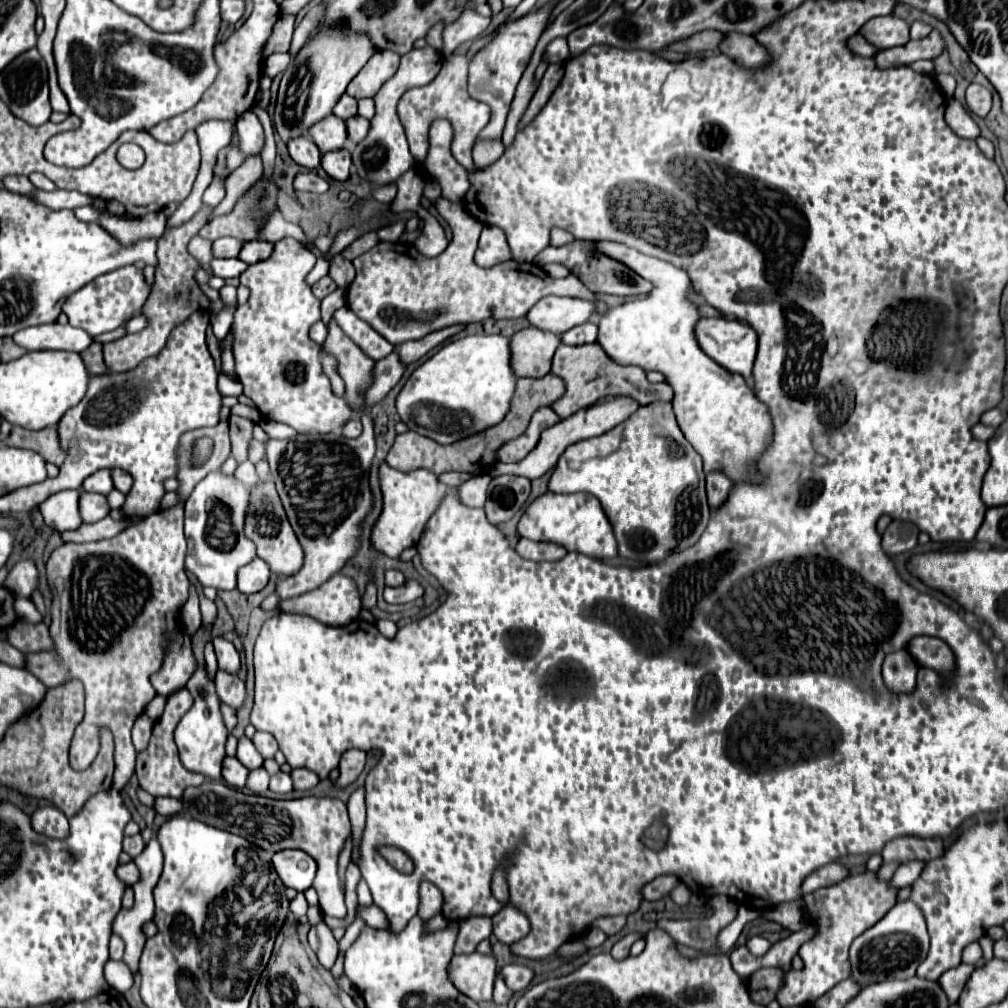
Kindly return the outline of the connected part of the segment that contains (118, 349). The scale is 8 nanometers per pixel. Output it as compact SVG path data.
M202 207L188 223L184 223L176 229L164 231L164 235L158 239L158 271L156 271L156 279L152 285L152 293L142 307L142 315L146 317L148 325L140 333L124 335L124 337L104 345L104 363L110 373L130 371L142 359L160 353L174 327L178 327L182 321L186 321L194 311L210 311L210 299L202 293L202 289L198 287L196 277L194 277L202 265L186 249L188 241L202 229L202 225L206 225L208 213L210 213L210 209Z

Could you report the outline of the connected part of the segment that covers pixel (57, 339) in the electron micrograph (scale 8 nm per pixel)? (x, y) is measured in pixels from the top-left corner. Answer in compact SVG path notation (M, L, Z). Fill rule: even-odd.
M50 323L50 325L26 327L14 335L14 341L28 351L62 349L62 351L80 353L92 343L92 337L86 335L86 331L78 331L70 325Z

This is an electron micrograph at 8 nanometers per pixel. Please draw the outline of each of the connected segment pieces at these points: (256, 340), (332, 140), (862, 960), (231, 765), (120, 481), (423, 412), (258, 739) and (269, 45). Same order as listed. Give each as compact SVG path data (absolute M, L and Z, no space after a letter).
M286 237L274 243L274 251L262 263L250 265L242 275L240 283L250 287L250 297L244 305L238 305L234 323L232 323L232 355L236 361L236 375L244 385L244 395L254 401L262 417L286 423L294 427L298 433L330 433L340 429L352 415L348 403L332 393L330 379L320 365L320 345L308 337L308 329L314 321L320 319L320 305L314 297L312 289L306 285L304 277L316 265L316 257L304 249L296 239Z
M328 115L326 119L320 119L318 123L314 123L314 127L308 129L308 133L314 139L314 143L318 145L320 153L338 151L338 149L346 147L346 139L348 139L346 125L336 115Z
M912 899L900 901L892 907L888 915L882 917L874 927L862 933L850 947L852 979L860 985L870 985L886 979L910 979L916 975L918 965L926 959L928 951L928 931L926 921L918 905Z
M226 757L222 763L222 777L230 787L242 789L248 777L248 769L236 757Z
M112 469L110 473L112 473L114 489L118 489L118 491L122 491L122 493L130 491L130 487L132 487L132 479L130 479L130 475L126 475L122 469Z
M468 335L444 345L408 377L396 397L396 411L408 429L446 445L500 423L510 409L514 383L516 377L510 369L510 339L504 335Z
M256 731L254 737L252 737L252 743L254 743L254 747L258 749L258 753L260 753L264 759L274 757L274 753L278 751L278 743L276 743L276 739L274 739L270 733L260 733L260 731Z
M282 13L278 17L278 21L274 23L274 29L272 29L272 35L270 39L266 41L266 45L262 47L262 59L266 59L268 55L272 53L278 53L278 51L288 51L290 49L290 41L292 41L292 29L294 29L294 15L288 15L288 13Z

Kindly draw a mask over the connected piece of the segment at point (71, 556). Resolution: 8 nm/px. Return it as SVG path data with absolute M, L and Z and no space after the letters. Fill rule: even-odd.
M220 421L216 427L200 427L200 429L194 429L194 431L186 431L186 433L180 437L178 453L176 453L176 455L178 455L178 473L176 473L176 479L180 481L180 487L176 489L176 493L178 493L178 499L180 499L180 501L178 501L174 507L170 507L170 509L166 509L166 511L160 511L160 513L154 513L154 515L150 515L150 517L144 517L140 523L128 527L126 531L122 531L120 535L116 535L116 537L112 537L112 539L104 539L104 541L96 541L96 543L66 543L66 545L60 545L58 549L52 551L52 555L48 557L48 563L46 563L46 579L56 581L56 611L52 609L52 629L50 629L52 639L56 641L56 649L54 649L54 651L46 651L46 653L42 651L42 653L26 653L26 655L24 655L24 669L26 669L28 673L32 673L32 675L36 675L36 679L40 679L46 687L56 687L56 685L60 685L60 683L64 683L64 681L70 681L70 679L80 679L80 681L84 683L84 689L86 689L86 717L84 717L84 721L82 721L84 725L78 725L78 729L76 729L76 733L74 733L72 747L70 747L70 765L72 765L72 769L76 769L76 771L86 769L86 767L94 761L99 752L100 728L103 726L108 727L108 729L112 731L112 735L114 735L115 770L113 773L112 787L118 789L118 791L120 791L120 789L128 783L128 779L132 777L132 773L134 773L134 763L136 763L136 749L134 749L132 739L130 739L130 729L132 729L136 717L144 713L146 705L148 705L148 703L154 699L154 695L156 695L154 687L150 685L150 675L156 673L158 667L162 665L162 635L168 631L168 621L166 621L166 619L168 619L168 615L174 615L174 619L176 619L178 613L174 613L174 611L180 611L180 607L188 601L188 577L186 577L186 573L184 573L186 537L184 537L184 531L182 531L184 503L186 503L186 499L188 499L188 495L191 494L194 487L202 481L210 471L218 471L218 469L222 467L222 463L228 459L228 455L230 455L228 423L226 423L226 421ZM204 435L214 441L214 453L212 453L212 457L210 457L202 467L194 469L194 467L190 465L192 443L194 443L194 439L204 437ZM126 595L130 595L130 627L126 627Z

